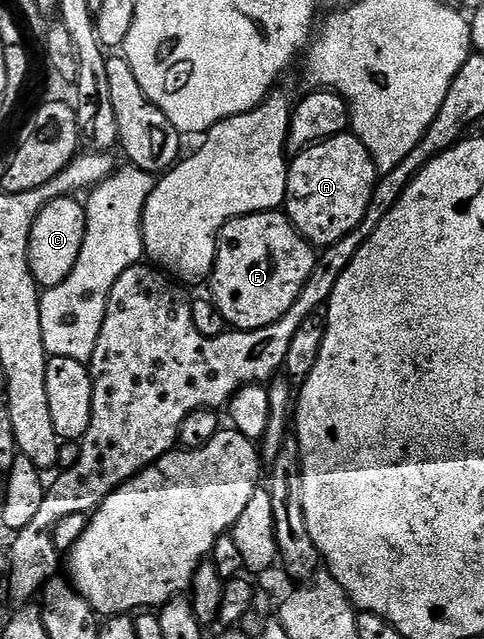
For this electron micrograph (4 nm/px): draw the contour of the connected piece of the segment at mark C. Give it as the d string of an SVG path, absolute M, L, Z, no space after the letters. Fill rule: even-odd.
M78 197L58 198L41 208L31 229L27 249L29 268L40 288L61 284L61 280L65 280L65 276L73 272L73 264L77 264L77 256L81 256L86 227L87 212L84 203Z

